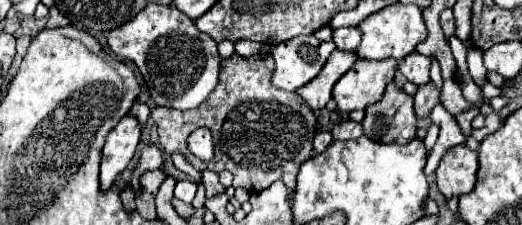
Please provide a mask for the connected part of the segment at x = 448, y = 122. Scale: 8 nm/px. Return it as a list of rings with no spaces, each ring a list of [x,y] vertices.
[[[437,104],[435,110],[431,112],[431,122],[437,122],[441,126],[441,134],[439,134],[439,140],[437,144],[433,146],[431,154],[429,154],[429,160],[427,160],[427,166],[425,166],[425,174],[431,176],[435,174],[443,154],[453,148],[453,146],[459,146],[459,144],[465,144],[467,138],[461,134],[461,128],[457,124],[457,120],[443,108],[443,104]]]

